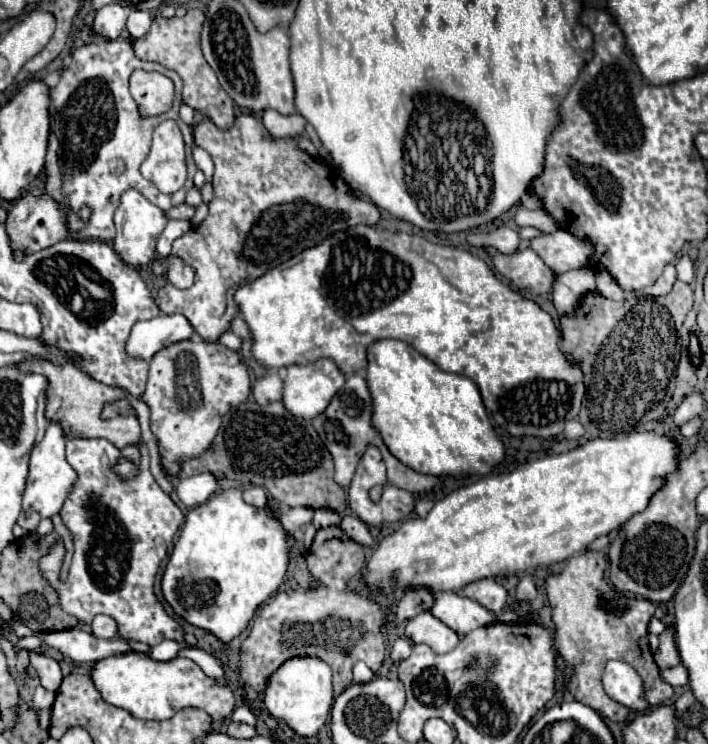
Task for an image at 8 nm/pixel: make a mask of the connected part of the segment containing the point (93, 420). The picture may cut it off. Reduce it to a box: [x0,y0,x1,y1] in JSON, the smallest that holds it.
[17,361,141,449]

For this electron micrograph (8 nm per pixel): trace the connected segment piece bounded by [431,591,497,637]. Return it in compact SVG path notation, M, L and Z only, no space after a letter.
M437 591L431 613L447 627L451 627L459 637L497 621L495 613L489 613L489 609L485 609L481 603L459 597L453 591Z

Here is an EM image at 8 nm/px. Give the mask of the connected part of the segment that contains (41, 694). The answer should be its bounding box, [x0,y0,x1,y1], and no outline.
[33,687,55,711]

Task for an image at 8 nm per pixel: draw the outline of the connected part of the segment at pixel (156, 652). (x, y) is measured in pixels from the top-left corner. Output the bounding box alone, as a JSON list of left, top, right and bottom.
[149,639,181,661]

